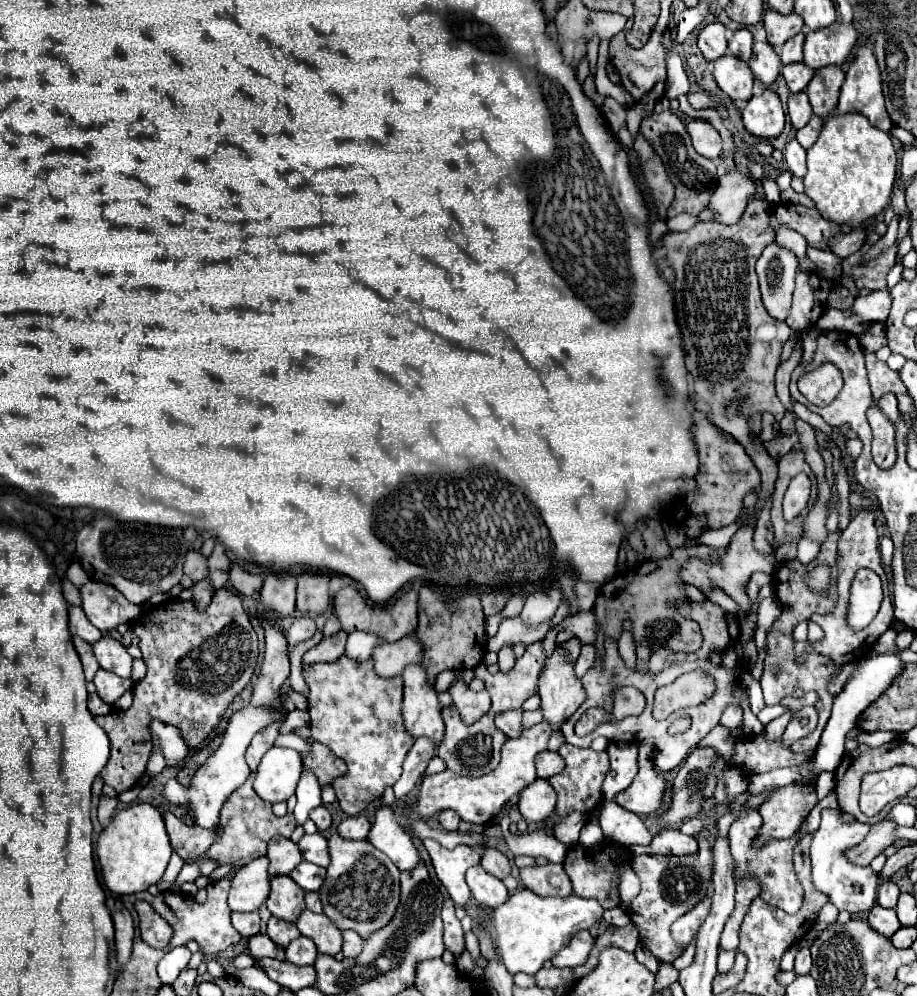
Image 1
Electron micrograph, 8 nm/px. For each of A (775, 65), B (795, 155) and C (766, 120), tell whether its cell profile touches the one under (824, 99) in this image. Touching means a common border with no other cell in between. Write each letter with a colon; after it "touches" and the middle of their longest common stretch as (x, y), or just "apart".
A: apart
B: apart
C: apart

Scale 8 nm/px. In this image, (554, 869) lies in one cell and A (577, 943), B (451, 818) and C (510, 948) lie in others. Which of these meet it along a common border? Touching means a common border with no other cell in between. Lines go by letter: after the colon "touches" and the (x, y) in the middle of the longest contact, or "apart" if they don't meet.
A: apart
B: apart
C: touches (544, 896)

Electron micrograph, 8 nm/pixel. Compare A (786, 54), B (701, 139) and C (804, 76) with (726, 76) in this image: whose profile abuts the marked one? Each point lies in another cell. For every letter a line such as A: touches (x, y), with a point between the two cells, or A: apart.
A: apart
B: apart
C: apart

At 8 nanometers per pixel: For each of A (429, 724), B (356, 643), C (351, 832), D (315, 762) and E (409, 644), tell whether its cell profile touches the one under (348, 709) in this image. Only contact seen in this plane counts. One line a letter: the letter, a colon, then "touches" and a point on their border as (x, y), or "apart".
A: touches (402, 709)
B: touches (356, 660)
C: touches (357, 814)
D: touches (335, 756)
E: touches (378, 674)

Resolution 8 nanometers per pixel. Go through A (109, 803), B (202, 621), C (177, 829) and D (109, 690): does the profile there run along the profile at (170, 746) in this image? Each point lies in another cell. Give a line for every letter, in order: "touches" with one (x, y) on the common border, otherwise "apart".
A: apart
B: touches (173, 726)
C: apart
D: apart

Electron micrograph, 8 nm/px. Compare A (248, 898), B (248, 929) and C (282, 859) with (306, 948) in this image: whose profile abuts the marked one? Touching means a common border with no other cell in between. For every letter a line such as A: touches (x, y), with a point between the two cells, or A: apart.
A: apart
B: apart
C: apart

